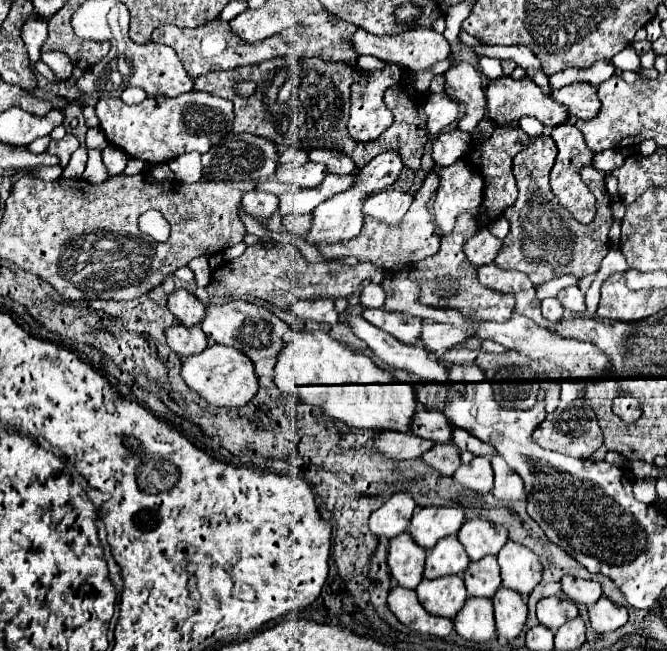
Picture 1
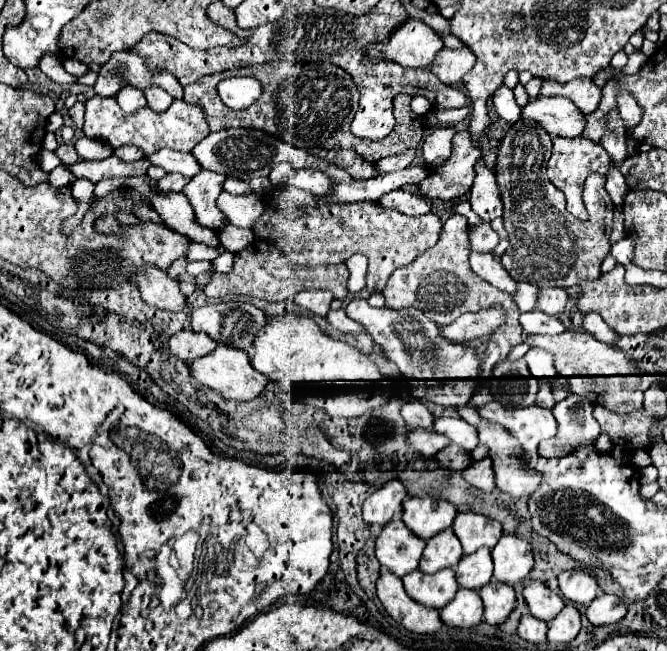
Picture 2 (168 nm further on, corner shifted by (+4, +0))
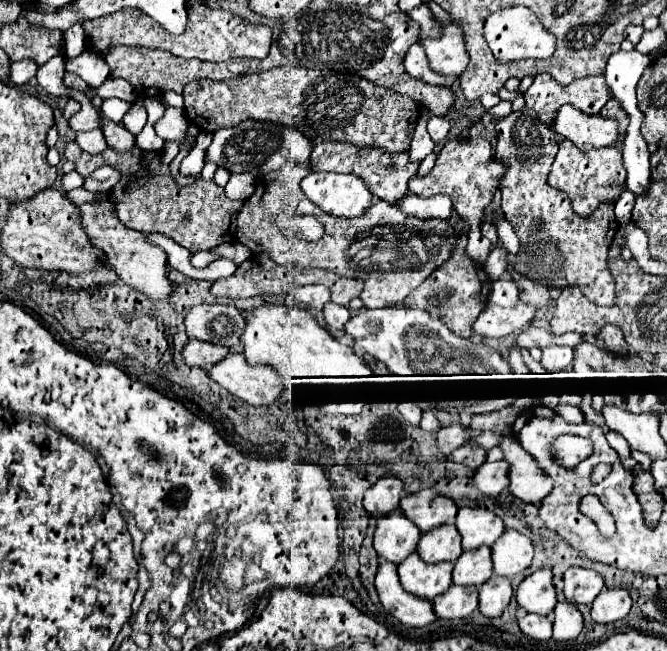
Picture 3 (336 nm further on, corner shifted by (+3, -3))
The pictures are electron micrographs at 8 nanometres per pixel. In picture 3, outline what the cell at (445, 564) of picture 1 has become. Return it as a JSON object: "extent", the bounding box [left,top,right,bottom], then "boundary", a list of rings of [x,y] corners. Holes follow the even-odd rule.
{"extent":[417,523,461,563],"boundary":[[[453,523],[435,527],[431,531],[423,531],[417,543],[417,553],[425,563],[441,563],[455,561],[461,551],[461,535]]]}

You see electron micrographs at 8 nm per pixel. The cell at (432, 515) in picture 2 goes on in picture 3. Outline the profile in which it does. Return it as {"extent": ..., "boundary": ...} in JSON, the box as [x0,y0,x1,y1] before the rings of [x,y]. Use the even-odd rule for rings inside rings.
{"extent":[401,489,457,531],"boundary":[[[421,489],[417,493],[403,495],[401,511],[421,531],[429,531],[437,525],[453,523],[457,515],[457,505],[453,499],[437,493],[435,489]]]}

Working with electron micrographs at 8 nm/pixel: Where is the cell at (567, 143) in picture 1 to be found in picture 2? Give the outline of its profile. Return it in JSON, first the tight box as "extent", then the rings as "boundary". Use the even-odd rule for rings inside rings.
{"extent":[548,136,612,220],"boundary":[[[556,136],[554,140],[554,150],[552,156],[548,160],[548,178],[550,182],[562,190],[566,194],[566,208],[578,218],[578,220],[586,220],[588,212],[586,206],[582,202],[582,190],[584,190],[584,180],[588,174],[592,172],[600,172],[600,174],[608,174],[608,168],[612,166],[612,160],[608,158],[608,154],[602,150],[600,144],[588,142],[588,138],[562,138]]]}

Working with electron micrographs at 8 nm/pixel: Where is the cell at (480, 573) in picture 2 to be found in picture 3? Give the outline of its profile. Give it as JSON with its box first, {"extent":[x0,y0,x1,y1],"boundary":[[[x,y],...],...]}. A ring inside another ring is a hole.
{"extent":[453,547,493,585],"boundary":[[[477,547],[473,551],[461,553],[453,567],[453,583],[455,585],[483,585],[493,573],[491,549]]]}

